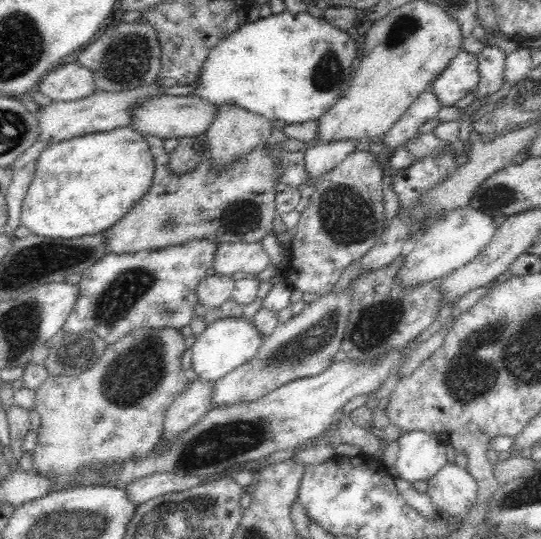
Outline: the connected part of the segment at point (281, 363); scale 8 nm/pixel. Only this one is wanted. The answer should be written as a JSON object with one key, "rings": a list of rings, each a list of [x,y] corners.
{"rings":[[[346,288],[339,293],[326,293],[308,303],[304,310],[285,323],[279,323],[274,332],[263,339],[258,352],[246,363],[228,372],[212,384],[209,409],[224,405],[252,402],[271,393],[283,384],[308,376],[316,376],[334,362],[350,312],[350,295]]]}

